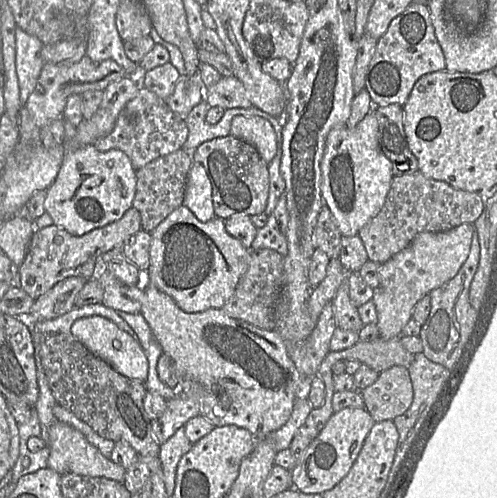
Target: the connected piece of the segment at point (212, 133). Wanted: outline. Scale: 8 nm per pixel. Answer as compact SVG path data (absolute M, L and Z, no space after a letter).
M204 99L186 117L188 135L182 148L188 153L192 154L205 141L229 135L231 122L238 115L247 117L260 116L267 119L275 129L278 141L280 141L283 121L278 116L271 116L255 106L249 108L230 108L225 110L223 117L216 124L210 125L205 121L209 107L206 99Z

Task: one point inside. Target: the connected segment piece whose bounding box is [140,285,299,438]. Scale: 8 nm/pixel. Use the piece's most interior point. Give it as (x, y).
(243, 375)

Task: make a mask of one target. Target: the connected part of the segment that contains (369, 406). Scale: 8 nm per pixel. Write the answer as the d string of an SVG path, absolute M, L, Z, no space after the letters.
M393 366L361 391L364 408L376 423L394 420L404 414L413 401L414 391L408 369Z

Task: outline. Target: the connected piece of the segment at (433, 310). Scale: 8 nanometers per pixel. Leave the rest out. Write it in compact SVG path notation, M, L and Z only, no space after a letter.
M474 228L474 233L473 233L473 238L472 238L472 244L471 244L471 248L470 248L470 252L469 252L469 255L466 259L466 261L463 263L462 267L460 268L460 270L458 271L458 273L452 278L450 279L449 281L447 281L446 283L444 283L443 285L441 285L440 287L432 290L430 293L429 293L429 296L430 296L430 312L429 312L429 315L427 317L427 320L421 325L421 331L420 331L420 334L419 334L419 338L421 339L421 342L422 342L422 346L423 346L423 350L422 350L422 353L425 355L426 358L428 358L430 361L434 362L434 363L438 363L438 364L441 364L443 365L444 367L446 367L449 371L452 369L454 363L456 362L457 358L459 357L460 355L460 352L465 344L465 342L467 341L470 333L471 333L471 330L474 326L474 323L476 321L476 318L477 318L477 311L471 306L471 304L469 303L469 286L470 286L470 283L473 279L473 276L477 270L477 267L478 267L478 262L479 262L479 257L480 257L480 244L479 244L479 240L477 238L477 234L475 232L475 228Z

